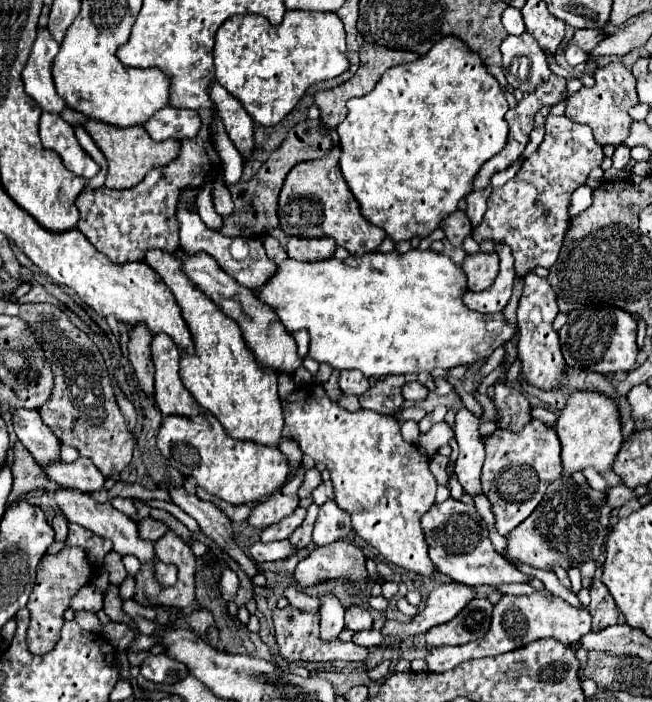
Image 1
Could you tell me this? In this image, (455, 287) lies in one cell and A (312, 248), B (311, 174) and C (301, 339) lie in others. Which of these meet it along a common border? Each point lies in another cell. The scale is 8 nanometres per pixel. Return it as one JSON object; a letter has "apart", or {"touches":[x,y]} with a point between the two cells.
{"A":{"touches":[309,261]},"B":{"touches":[363,254]},"C":{"touches":[308,337]}}

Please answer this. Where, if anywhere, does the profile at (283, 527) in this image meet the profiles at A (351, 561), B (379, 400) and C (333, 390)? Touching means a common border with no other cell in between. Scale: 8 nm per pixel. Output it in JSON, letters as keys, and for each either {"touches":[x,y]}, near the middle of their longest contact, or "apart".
{"A":"apart","B":"apart","C":"apart"}

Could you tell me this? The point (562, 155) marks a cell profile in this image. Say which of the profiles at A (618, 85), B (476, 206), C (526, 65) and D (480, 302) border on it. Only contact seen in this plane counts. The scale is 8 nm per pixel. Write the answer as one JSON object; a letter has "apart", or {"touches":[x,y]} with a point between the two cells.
{"A":{"touches":[585,125]},"B":{"touches":[485,208]},"C":"apart","D":{"touches":[511,253]}}

